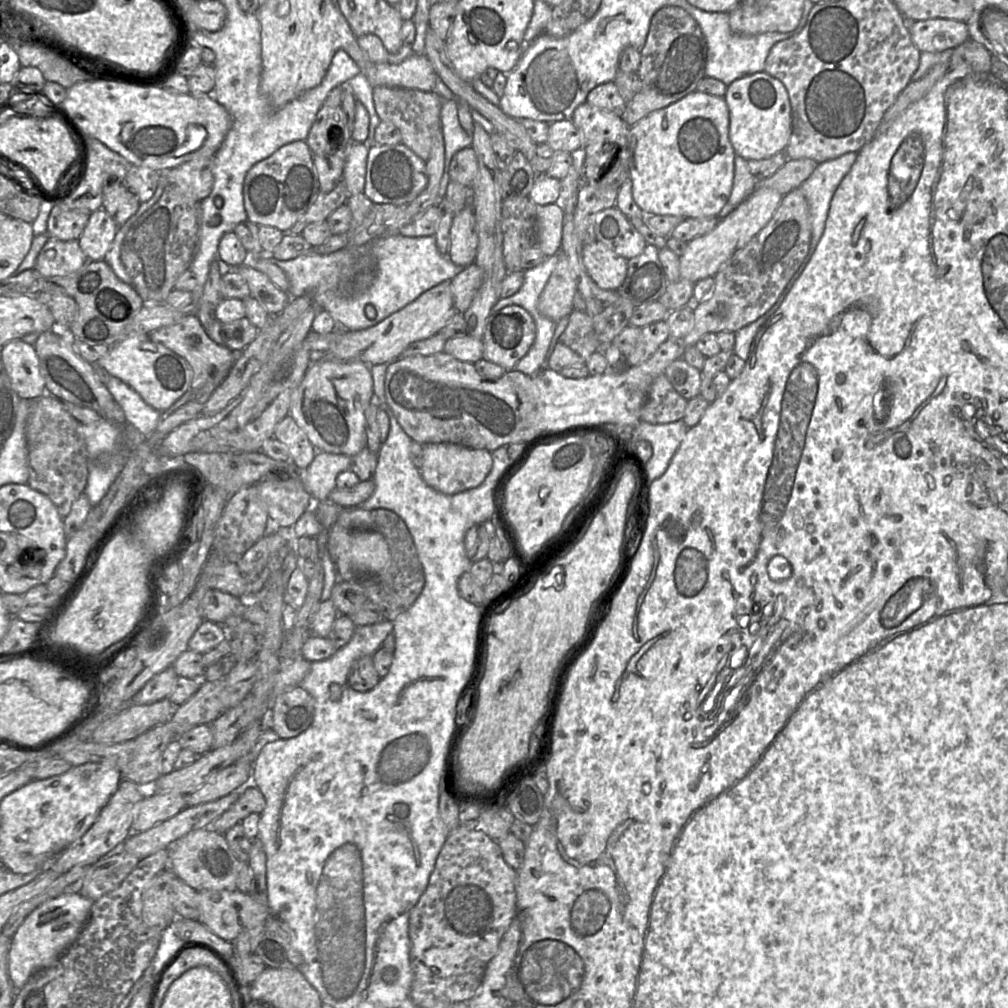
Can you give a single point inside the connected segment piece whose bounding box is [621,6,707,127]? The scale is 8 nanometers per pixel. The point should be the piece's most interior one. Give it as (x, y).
(672, 61)

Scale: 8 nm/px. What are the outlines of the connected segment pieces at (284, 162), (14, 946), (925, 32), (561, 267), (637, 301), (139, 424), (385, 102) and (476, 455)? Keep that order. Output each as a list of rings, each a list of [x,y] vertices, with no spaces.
[[[297,140],[283,145],[253,165],[243,183],[243,201],[248,220],[258,226],[273,226],[289,233],[320,193],[319,176],[313,157],[307,142]]]
[[[80,893],[63,894],[44,902],[25,918],[12,938],[8,953],[8,974],[16,990],[20,990],[35,972],[55,964],[77,940],[93,903]]]
[[[927,19],[909,22],[910,37],[920,52],[953,50],[969,39],[967,24],[953,19]]]
[[[559,251],[559,261],[538,300],[539,312],[558,323],[574,310],[573,298],[577,291],[569,260]]]
[[[647,244],[640,255],[628,259],[625,280],[616,291],[635,308],[657,301],[666,291],[669,282],[658,251],[657,247]]]
[[[111,376],[106,388],[122,408],[127,424],[132,424],[146,438],[154,434],[160,412],[149,406],[131,387]]]
[[[378,86],[373,89],[373,101],[379,118],[394,124],[400,130],[401,143],[427,161],[432,148],[433,135],[441,128],[440,113],[444,99],[433,91]]]
[[[454,443],[423,445],[423,464],[419,469],[424,481],[435,490],[454,495],[478,487],[492,469],[492,453],[485,449],[473,449]]]

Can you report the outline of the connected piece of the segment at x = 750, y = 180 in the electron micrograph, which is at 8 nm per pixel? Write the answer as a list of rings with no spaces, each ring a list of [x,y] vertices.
[[[736,155],[734,158],[734,178],[730,197],[717,217],[721,220],[734,211],[756,189],[757,180],[749,172],[747,160]]]

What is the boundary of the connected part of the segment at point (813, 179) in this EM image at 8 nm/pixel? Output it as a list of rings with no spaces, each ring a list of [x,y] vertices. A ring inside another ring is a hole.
[[[848,152],[821,163],[800,185],[799,189],[807,200],[810,213],[812,235],[808,252],[816,249],[825,228],[831,199],[856,158],[856,152]]]

